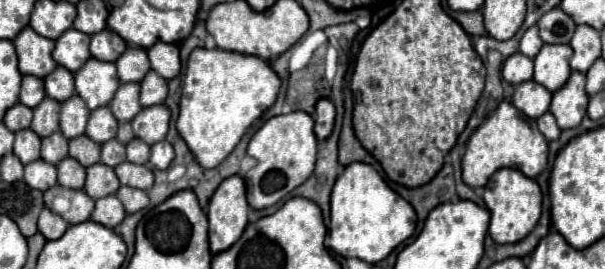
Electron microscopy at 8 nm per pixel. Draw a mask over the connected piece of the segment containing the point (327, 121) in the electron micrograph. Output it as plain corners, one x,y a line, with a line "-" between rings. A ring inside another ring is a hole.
322,97
318,103
316,103
316,127
314,127
314,133
316,137
322,141
326,139
330,133
332,133
332,127
334,127
334,117
336,117
336,111
334,111
334,105
328,97

